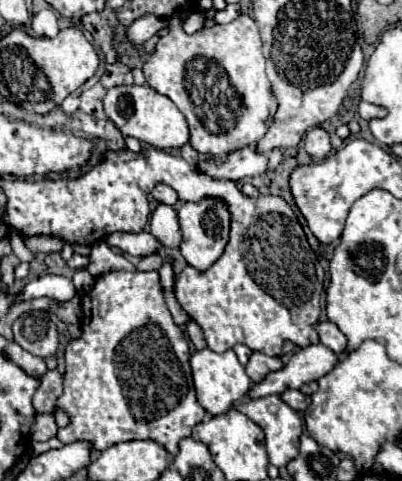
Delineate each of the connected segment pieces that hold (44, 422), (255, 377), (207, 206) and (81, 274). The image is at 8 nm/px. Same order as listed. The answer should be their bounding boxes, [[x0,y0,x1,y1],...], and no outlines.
[[30,413,58,441],[246,353,282,383],[178,197,230,271],[72,269,94,295]]

